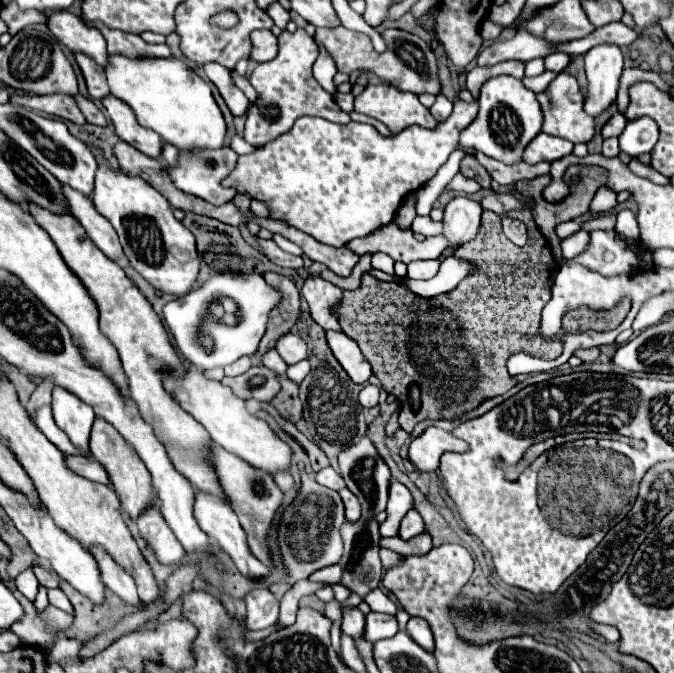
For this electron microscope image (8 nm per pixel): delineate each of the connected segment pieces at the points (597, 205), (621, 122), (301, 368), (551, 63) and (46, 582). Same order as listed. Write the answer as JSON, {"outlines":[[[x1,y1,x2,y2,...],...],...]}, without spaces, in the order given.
{"outlines":[[[601,186,597,192,595,192,595,198,591,202,591,212,595,214,603,214,603,212,609,212,613,206,617,204,617,192,607,188,607,186]],[[613,114,611,118,609,118,609,122,601,128,601,136,603,138,611,138,611,136,619,136,621,132,623,132,623,128,625,128,625,122,627,122,627,118,623,116,623,114]],[[301,360,301,362,297,362,297,364,293,364,293,366,287,368,287,376,293,382,297,382,297,384,307,376,307,372,309,372,309,362,307,360]],[[555,52,555,54,545,56,545,68,547,68,547,70,553,70,553,72,561,72,561,70,569,64,569,60,571,60,569,54]],[[33,566,33,572,35,572,35,576,39,578,39,582,41,582,43,586,47,586,47,588,57,588,57,586,59,586,57,578,55,578,51,572,43,570,41,566]]]}

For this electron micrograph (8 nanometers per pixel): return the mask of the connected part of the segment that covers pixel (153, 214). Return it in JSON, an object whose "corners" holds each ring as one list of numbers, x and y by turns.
{"corners":[[89,146,89,150,99,162,93,204,97,212,105,216,117,230,121,246,131,266,161,292,173,296,183,296,191,292,199,274,199,258,193,234,173,216,171,204,155,188,145,184,145,180,137,176,113,170,99,146]]}

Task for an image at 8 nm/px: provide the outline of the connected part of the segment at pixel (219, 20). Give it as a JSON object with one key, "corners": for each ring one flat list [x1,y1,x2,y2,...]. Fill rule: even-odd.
{"corners":[[229,10,217,12,217,14,213,14,209,18,209,22,213,26,217,26,217,28,233,28,233,26,237,26,237,14,235,12,229,12]]}

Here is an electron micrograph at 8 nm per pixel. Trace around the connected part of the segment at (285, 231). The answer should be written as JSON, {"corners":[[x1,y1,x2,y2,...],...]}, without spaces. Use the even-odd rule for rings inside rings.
{"corners":[[249,210,249,222,257,222,261,224,263,228,267,228,269,232,273,234,281,234,285,236,287,240,291,240,293,244,297,244,305,256,309,256,311,260,315,262,321,262,325,264,327,268,331,268,335,274,339,276,349,276,353,266,357,264,359,256,353,254,351,250,347,248,333,248,329,244,321,244,319,240,313,240,313,236,301,232,301,230,295,230,295,228,289,228,285,224,281,224,281,220,269,220,269,218,261,218,257,214,253,214]]}

